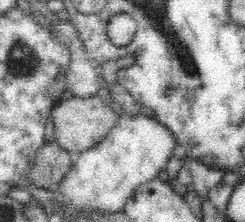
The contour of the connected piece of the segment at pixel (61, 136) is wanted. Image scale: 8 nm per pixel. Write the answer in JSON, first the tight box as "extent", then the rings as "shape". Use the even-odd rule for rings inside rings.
{"extent":[51,95,117,156],"shape":[[[67,95],[52,107],[51,116],[58,145],[73,156],[100,143],[110,133],[112,127],[116,126],[117,121],[116,112],[112,110],[110,102],[100,99],[97,95],[87,98]]]}

